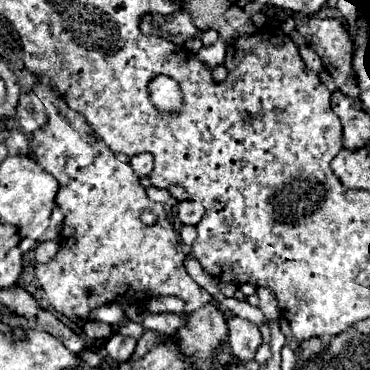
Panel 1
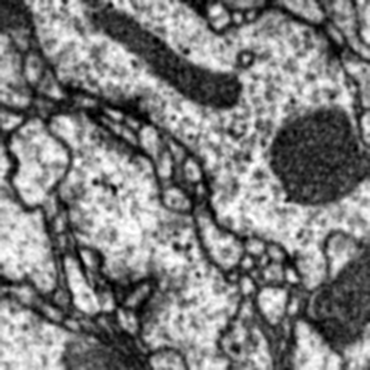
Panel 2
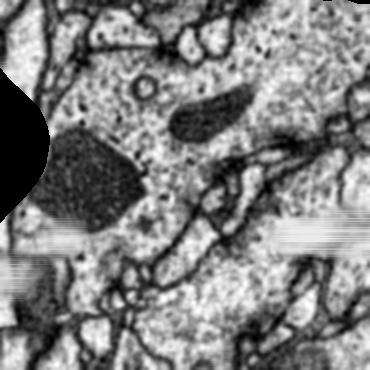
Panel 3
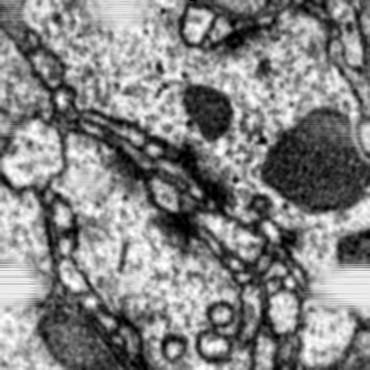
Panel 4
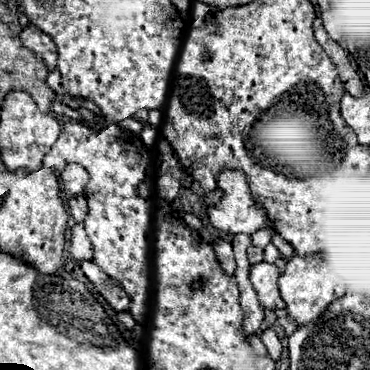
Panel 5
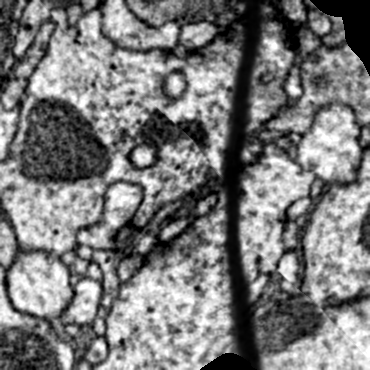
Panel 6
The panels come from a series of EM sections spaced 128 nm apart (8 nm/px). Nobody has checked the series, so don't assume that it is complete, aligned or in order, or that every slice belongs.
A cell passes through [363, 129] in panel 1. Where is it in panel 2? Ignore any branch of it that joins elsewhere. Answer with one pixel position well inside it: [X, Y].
[364, 74]

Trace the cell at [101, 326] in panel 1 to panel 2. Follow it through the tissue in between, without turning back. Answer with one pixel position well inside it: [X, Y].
[104, 299]

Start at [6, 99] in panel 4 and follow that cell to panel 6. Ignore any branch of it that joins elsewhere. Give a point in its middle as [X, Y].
[354, 76]

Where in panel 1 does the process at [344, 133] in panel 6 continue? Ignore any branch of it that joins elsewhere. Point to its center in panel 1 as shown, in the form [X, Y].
[21, 194]

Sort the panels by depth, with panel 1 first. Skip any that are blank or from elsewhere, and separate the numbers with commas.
1, 2, 3, 4, 5, 6

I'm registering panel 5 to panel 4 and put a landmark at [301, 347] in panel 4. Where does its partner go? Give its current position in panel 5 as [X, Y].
[283, 321]

